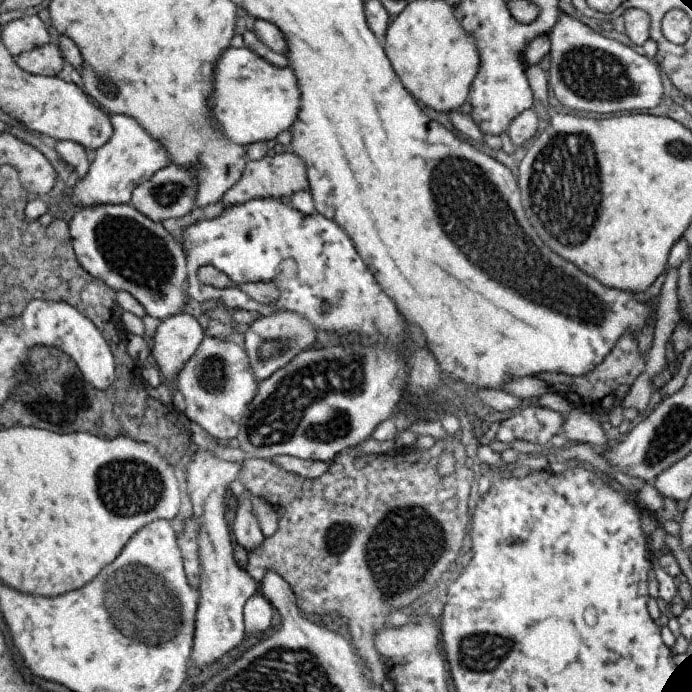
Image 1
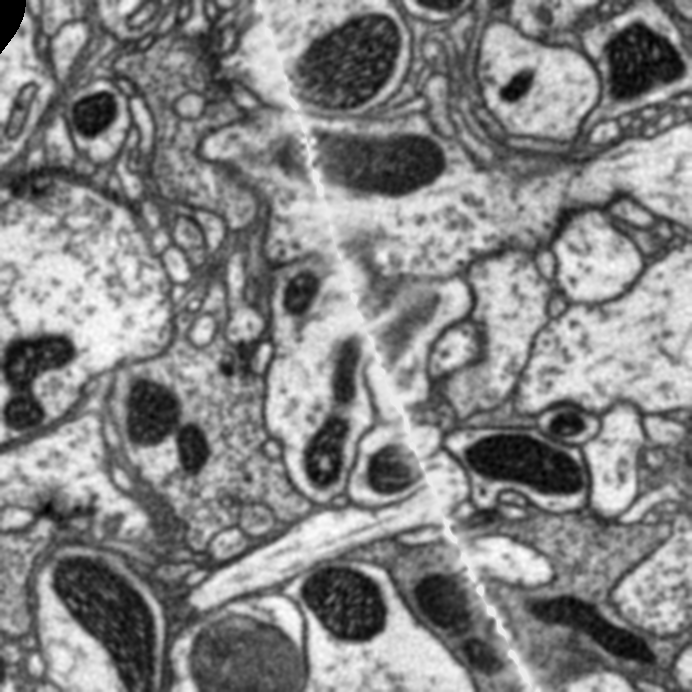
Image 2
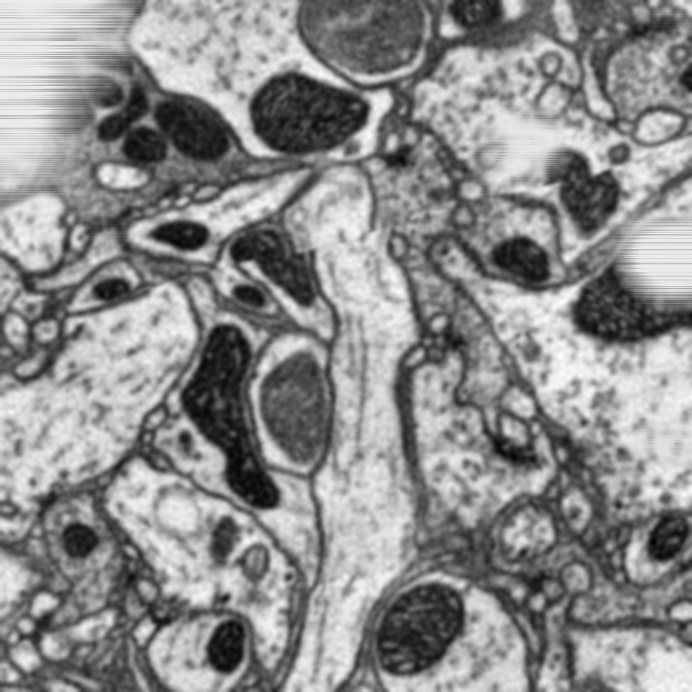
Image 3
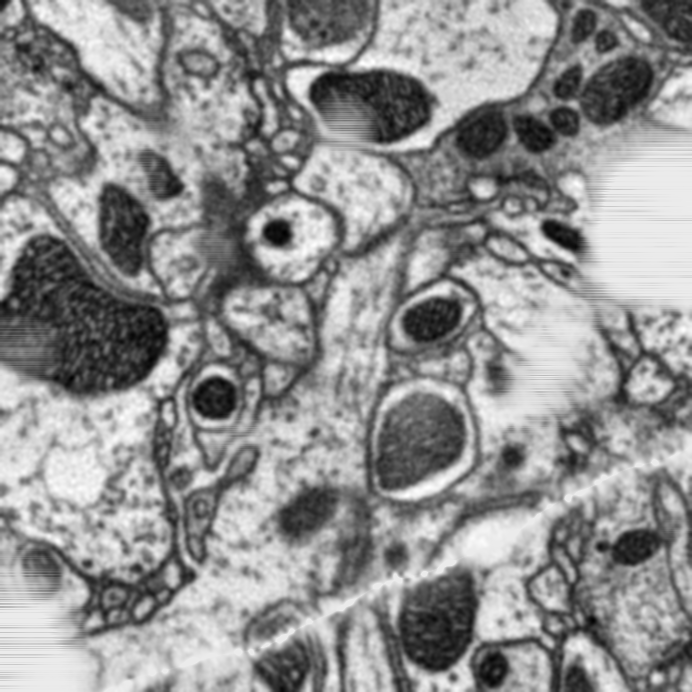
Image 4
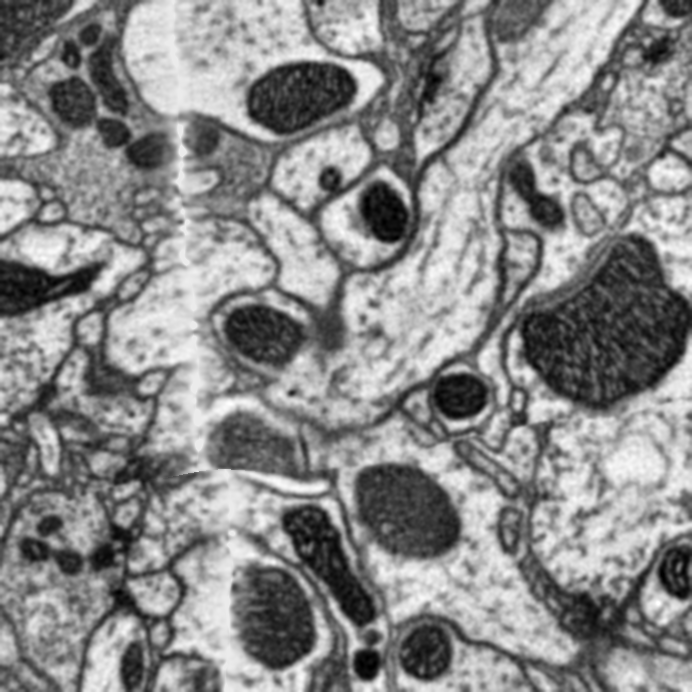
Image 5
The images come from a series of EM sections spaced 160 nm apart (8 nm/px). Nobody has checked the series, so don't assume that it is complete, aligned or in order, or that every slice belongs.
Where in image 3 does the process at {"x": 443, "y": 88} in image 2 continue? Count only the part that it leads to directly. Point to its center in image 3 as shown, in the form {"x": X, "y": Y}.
{"x": 209, "y": 436}

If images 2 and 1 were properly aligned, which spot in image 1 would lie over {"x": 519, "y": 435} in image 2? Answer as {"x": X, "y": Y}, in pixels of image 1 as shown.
{"x": 168, "y": 251}

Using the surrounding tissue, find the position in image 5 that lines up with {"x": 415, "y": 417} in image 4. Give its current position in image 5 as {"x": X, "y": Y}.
{"x": 270, "y": 416}

